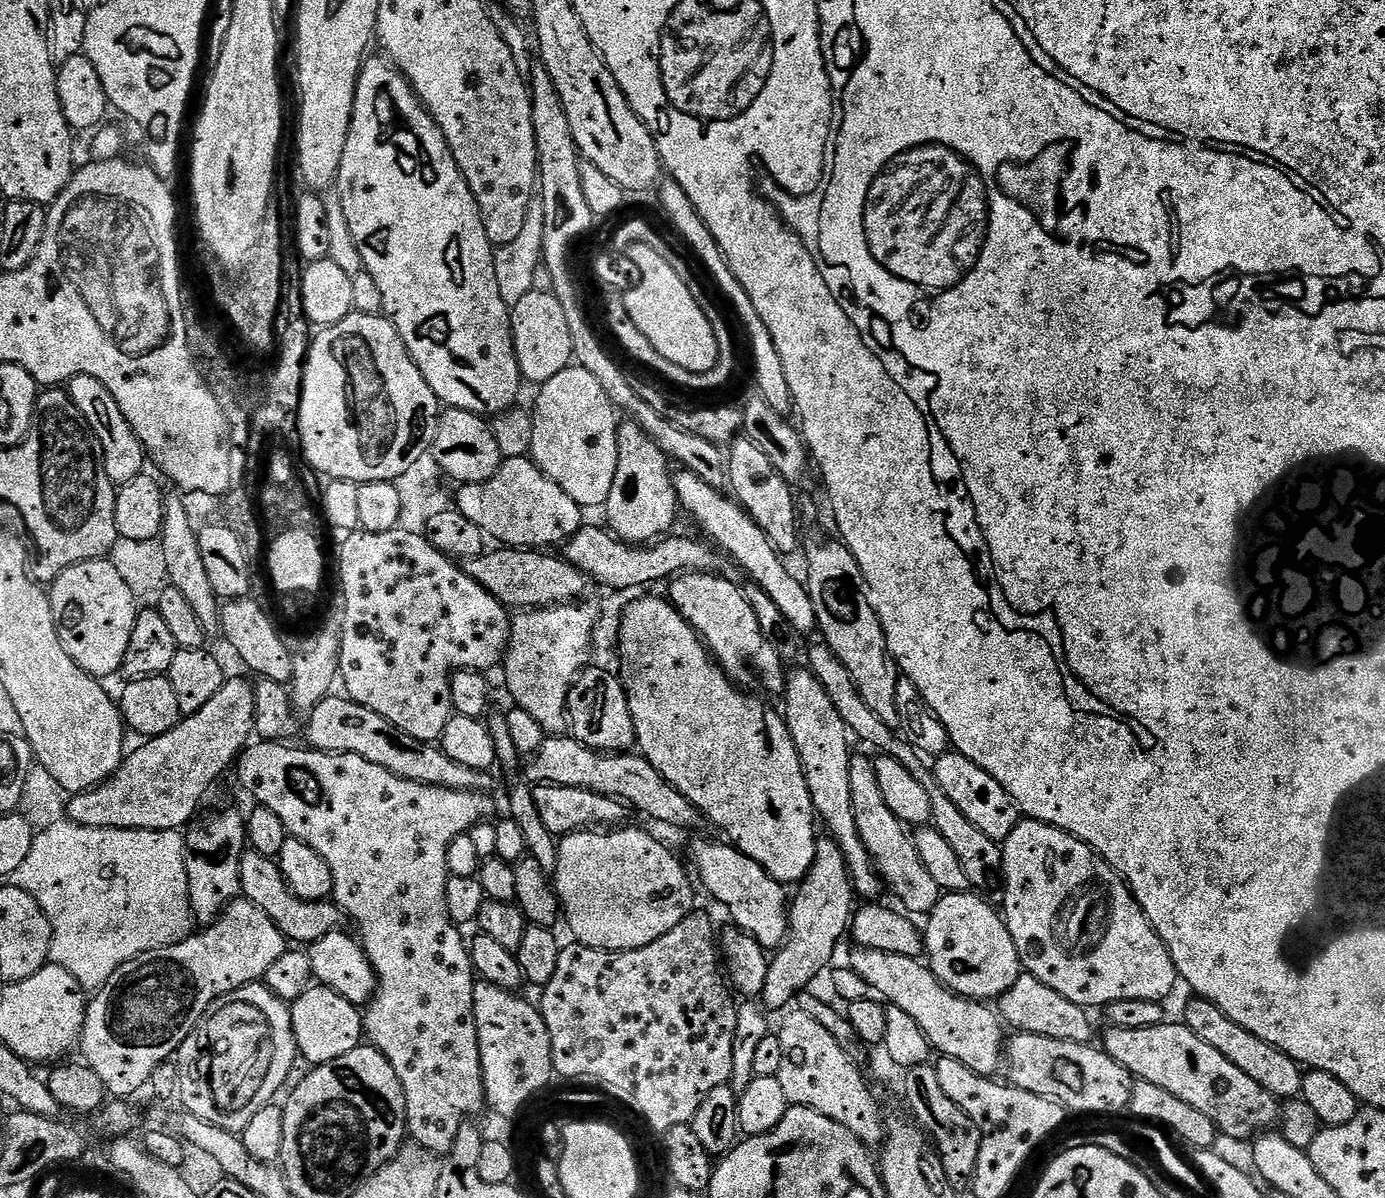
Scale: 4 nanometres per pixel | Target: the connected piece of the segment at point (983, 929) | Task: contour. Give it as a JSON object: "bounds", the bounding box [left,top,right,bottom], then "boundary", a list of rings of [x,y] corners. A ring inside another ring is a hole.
{"bounds":[923,891,1022,1002],"boundary":[[[975,891],[949,892],[941,895],[936,903],[936,909],[927,917],[928,929],[923,929],[924,946],[926,949],[926,963],[933,974],[945,988],[958,996],[977,1002],[996,1002],[1014,982],[1022,975],[1020,955],[1014,946],[1014,938],[1010,938],[1010,930],[1004,922],[1003,915],[996,912],[987,904],[983,895]]]}

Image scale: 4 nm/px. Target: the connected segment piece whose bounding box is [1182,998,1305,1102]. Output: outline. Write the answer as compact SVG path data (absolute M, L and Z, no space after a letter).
M1192 998L1184 1008L1182 1023L1191 1032L1198 1034L1202 1042L1214 1046L1214 1050L1218 1050L1222 1058L1230 1058L1230 1062L1234 1062L1234 1066L1238 1066L1242 1074L1254 1078L1254 1082L1258 1082L1258 1086L1262 1086L1270 1095L1275 1096L1277 1101L1290 1100L1303 1093L1305 1073L1301 1065L1290 1059L1282 1050L1275 1048L1273 1044L1268 1044L1262 1038L1250 1034L1250 1030L1238 1026L1238 1022L1226 1018L1224 1011L1214 1006L1214 1002Z

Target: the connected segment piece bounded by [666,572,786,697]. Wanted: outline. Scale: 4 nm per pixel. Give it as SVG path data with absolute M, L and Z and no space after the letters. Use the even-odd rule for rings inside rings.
M710 572L683 573L667 585L667 599L699 634L712 659L737 688L749 694L779 697L784 691L785 661L781 660L778 650L770 646L759 629L758 617L744 597L743 587L722 577Z

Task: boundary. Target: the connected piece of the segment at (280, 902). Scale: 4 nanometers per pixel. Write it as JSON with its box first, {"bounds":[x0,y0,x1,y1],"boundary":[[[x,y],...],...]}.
{"bounds":[240,850,346,946],"boundary":[[[246,850],[240,855],[240,896],[250,901],[278,930],[282,930],[285,941],[296,946],[310,946],[318,938],[326,934],[341,931],[346,917],[335,902],[328,900],[299,900],[284,883],[280,875],[277,861],[270,856],[263,856],[257,852]]]}

